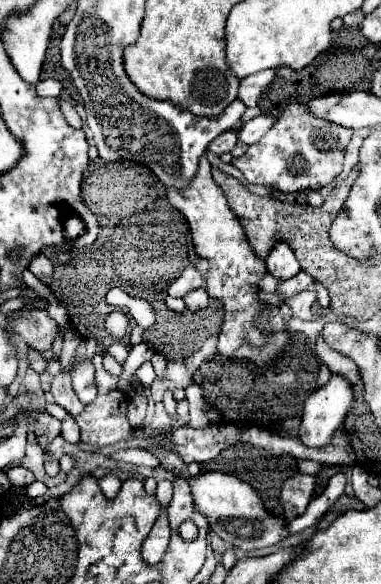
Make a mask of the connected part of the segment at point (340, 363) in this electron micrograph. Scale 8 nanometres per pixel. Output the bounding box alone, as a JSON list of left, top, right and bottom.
[317,337,361,385]

